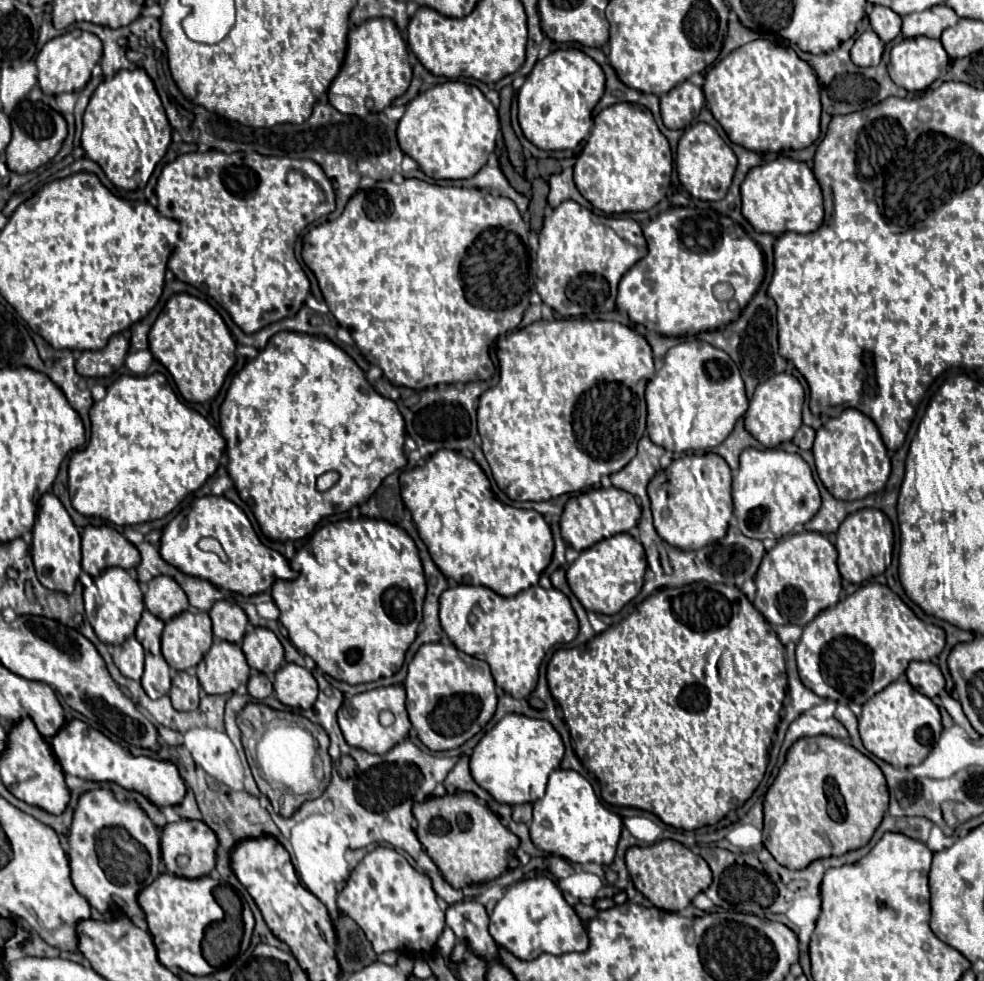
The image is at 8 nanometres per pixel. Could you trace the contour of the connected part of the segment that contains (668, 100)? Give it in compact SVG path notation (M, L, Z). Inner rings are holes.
M690 80L674 86L670 92L660 96L660 114L666 128L686 128L702 110L704 92Z

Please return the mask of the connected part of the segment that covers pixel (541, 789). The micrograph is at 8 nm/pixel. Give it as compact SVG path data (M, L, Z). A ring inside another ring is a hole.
M506 714L476 744L470 756L470 772L478 786L486 788L502 804L536 802L546 792L546 782L564 756L564 744L548 720L536 720L522 714Z

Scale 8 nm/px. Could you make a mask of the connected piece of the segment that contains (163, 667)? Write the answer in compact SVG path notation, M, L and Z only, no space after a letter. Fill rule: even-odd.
M150 652L146 654L142 688L152 700L168 694L168 690L170 690L170 666L166 664L166 660L162 656L154 656Z

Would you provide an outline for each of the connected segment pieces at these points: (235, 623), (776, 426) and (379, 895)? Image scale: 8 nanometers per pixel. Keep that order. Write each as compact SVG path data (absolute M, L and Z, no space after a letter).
M218 600L218 604L214 604L214 608L210 608L208 614L212 620L214 636L218 640L226 640L226 642L234 642L234 644L242 642L248 618L238 604Z
M786 372L776 374L756 386L756 392L744 414L744 426L762 446L776 448L778 444L792 440L798 428L802 426L802 416L800 416L802 402L804 402L802 384L792 374L786 374Z
M376 848L350 872L338 896L338 910L350 916L372 942L374 952L400 950L406 956L422 954L428 958L444 928L444 910L426 874L414 870L394 848Z

